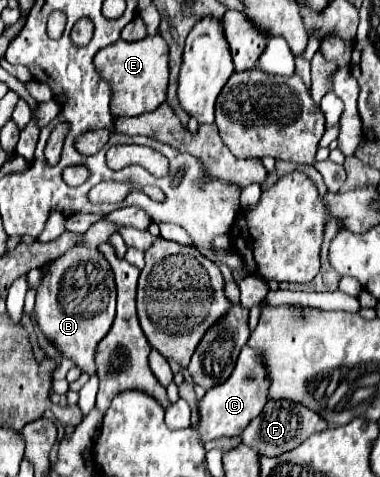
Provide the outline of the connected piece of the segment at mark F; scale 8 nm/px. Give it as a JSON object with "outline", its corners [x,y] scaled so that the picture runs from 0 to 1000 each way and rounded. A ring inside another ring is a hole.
{"outline":[[[705,841],[689,857],[689,866],[658,883],[658,891],[642,899],[637,908],[637,925],[663,937],[674,950],[700,954],[700,958],[732,958],[753,945],[768,945],[774,937],[784,937],[800,920],[811,920],[821,908],[832,904],[853,904],[863,895],[863,887],[826,862],[805,857],[789,845],[768,845],[768,841]]]}

